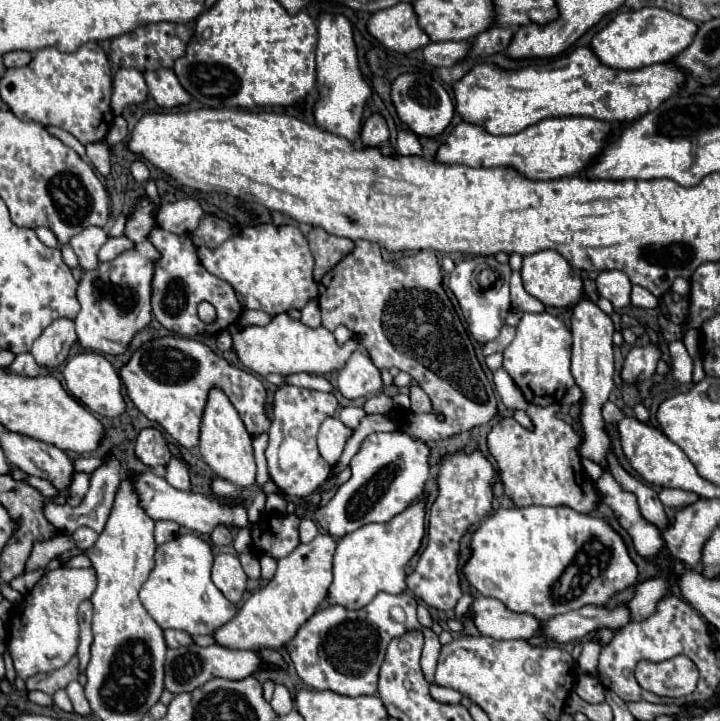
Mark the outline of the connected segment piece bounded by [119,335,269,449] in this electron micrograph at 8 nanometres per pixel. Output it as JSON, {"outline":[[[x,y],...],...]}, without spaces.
{"outline":[[[177,335],[153,339],[133,353],[133,357],[119,369],[119,377],[133,405],[149,421],[159,423],[179,445],[187,449],[197,447],[201,415],[211,387],[219,387],[227,393],[253,437],[269,429],[269,419],[263,409],[265,387],[261,381],[239,367],[231,367],[225,359],[215,355],[197,339],[185,339]]]}

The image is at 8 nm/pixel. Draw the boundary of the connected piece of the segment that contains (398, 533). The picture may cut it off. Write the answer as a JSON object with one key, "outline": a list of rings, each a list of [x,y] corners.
{"outline":[[[421,495],[407,509],[395,515],[387,523],[363,525],[353,533],[339,539],[333,565],[333,583],[329,587],[329,603],[345,605],[347,609],[365,607],[379,591],[403,593],[405,591],[405,567],[411,557],[419,551],[425,537],[425,505],[427,497]]]}

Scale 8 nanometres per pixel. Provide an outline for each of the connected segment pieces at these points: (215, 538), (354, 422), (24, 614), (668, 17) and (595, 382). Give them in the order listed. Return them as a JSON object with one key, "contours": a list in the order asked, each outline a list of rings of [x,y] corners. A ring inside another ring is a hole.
{"contours":[[[[215,527],[213,529],[213,533],[209,535],[211,537],[211,541],[213,541],[213,545],[229,545],[231,543],[231,533],[229,533],[229,529],[227,527]]],[[[343,407],[341,413],[339,413],[339,419],[341,419],[347,427],[357,429],[357,425],[359,425],[359,421],[361,421],[363,415],[365,415],[365,411],[363,411],[361,407]]],[[[59,567],[55,571],[47,571],[25,595],[25,599],[13,607],[9,619],[9,651],[15,663],[15,671],[21,679],[59,669],[75,655],[79,643],[77,607],[81,601],[93,595],[95,585],[97,581],[93,569]]],[[[643,7],[639,11],[621,11],[615,15],[615,19],[601,29],[593,41],[591,49],[601,59],[603,65],[613,69],[641,69],[653,63],[673,61],[691,41],[695,39],[697,25],[691,19],[685,19],[677,13],[671,13],[667,9],[659,7]]],[[[583,297],[579,303],[573,305],[571,315],[571,333],[573,333],[573,349],[571,349],[571,373],[577,381],[577,385],[583,391],[583,411],[581,411],[581,425],[583,425],[583,443],[579,447],[581,457],[589,457],[597,463],[605,461],[605,455],[609,451],[609,435],[603,427],[601,407],[607,401],[611,389],[613,389],[613,321],[607,313],[603,313],[595,301],[589,297]]]]}

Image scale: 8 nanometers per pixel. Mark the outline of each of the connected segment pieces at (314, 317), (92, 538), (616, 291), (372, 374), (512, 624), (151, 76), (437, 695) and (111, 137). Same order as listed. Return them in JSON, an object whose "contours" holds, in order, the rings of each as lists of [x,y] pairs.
{"contours":[[[[309,301],[303,311],[301,311],[301,321],[309,327],[319,327],[321,325],[321,315],[319,315],[319,305],[315,301]]],[[[81,527],[81,529],[77,529],[73,533],[73,541],[75,541],[75,545],[79,549],[89,549],[97,541],[97,533],[93,529],[89,529],[89,527]]],[[[601,271],[597,277],[597,291],[601,297],[609,299],[613,307],[621,309],[629,305],[631,281],[623,271]]],[[[359,349],[349,357],[345,367],[341,367],[337,389],[347,399],[357,399],[357,397],[385,391],[385,385],[381,381],[379,369],[373,365],[369,355]]],[[[483,595],[475,597],[471,613],[479,633],[493,639],[529,639],[541,623],[527,613],[513,613],[501,601]]],[[[159,69],[159,71],[145,71],[145,81],[149,87],[151,97],[157,101],[159,107],[173,109],[191,103],[191,95],[179,85],[179,79],[171,69]]],[[[431,685],[431,697],[441,703],[459,703],[463,699],[463,695],[459,691],[449,689],[449,687],[441,687],[441,685]]],[[[115,117],[115,123],[113,123],[113,127],[109,129],[109,133],[107,133],[107,137],[105,137],[105,143],[107,143],[107,147],[109,147],[109,151],[117,145],[117,143],[121,143],[125,137],[127,137],[127,121],[123,119],[123,117]]]]}

